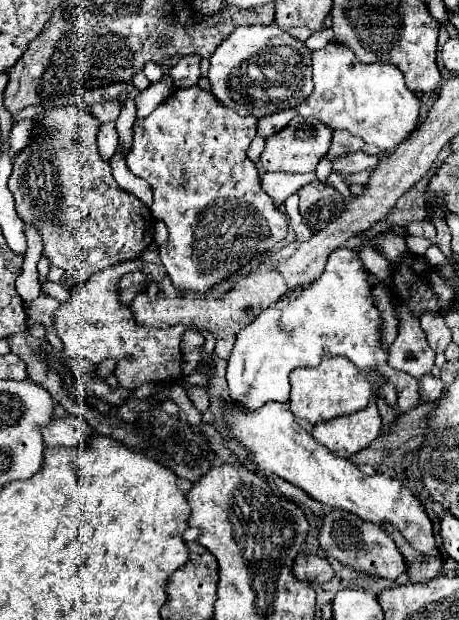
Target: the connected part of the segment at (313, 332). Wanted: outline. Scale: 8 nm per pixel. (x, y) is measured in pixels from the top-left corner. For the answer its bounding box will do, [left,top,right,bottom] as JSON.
[226,248,418,412]

